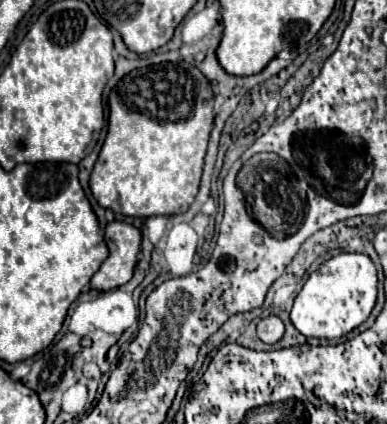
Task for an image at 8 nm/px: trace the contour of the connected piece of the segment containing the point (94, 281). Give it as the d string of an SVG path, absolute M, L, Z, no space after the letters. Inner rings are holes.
M112 221L104 229L108 259L92 275L90 287L96 291L116 289L130 281L140 251L140 231L124 221Z

